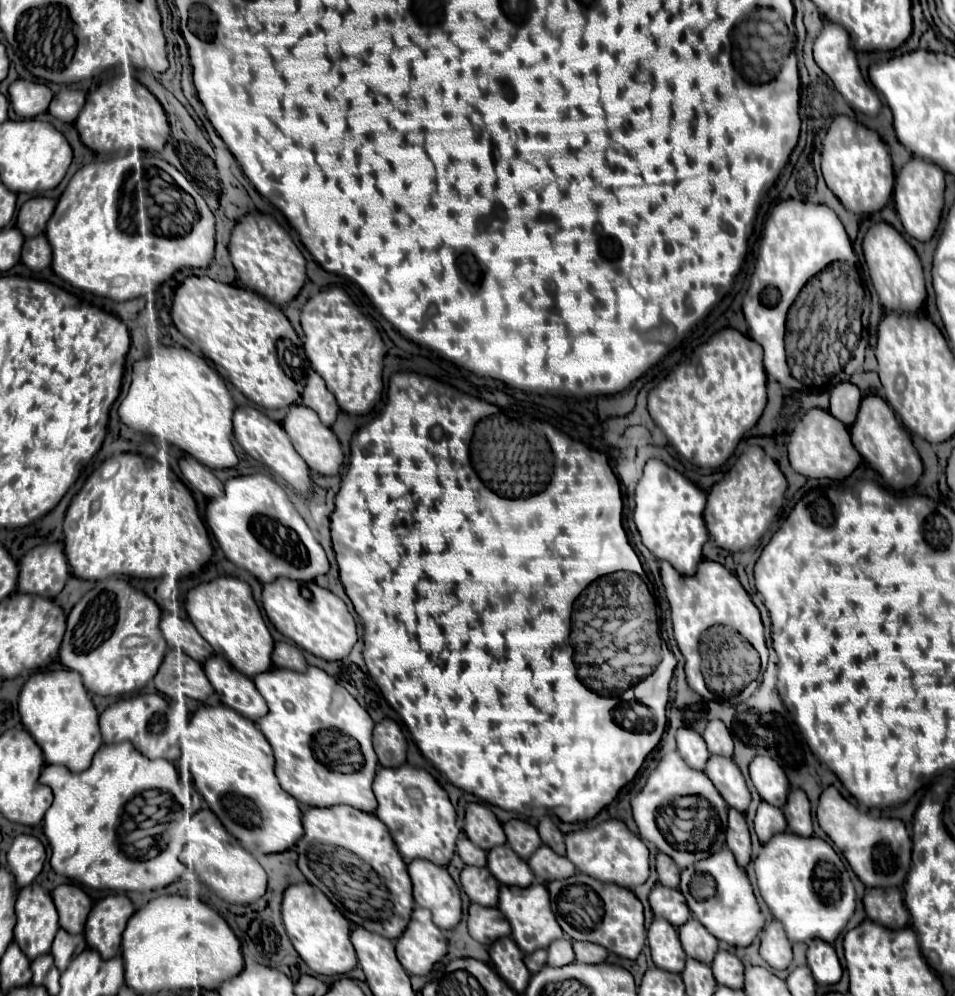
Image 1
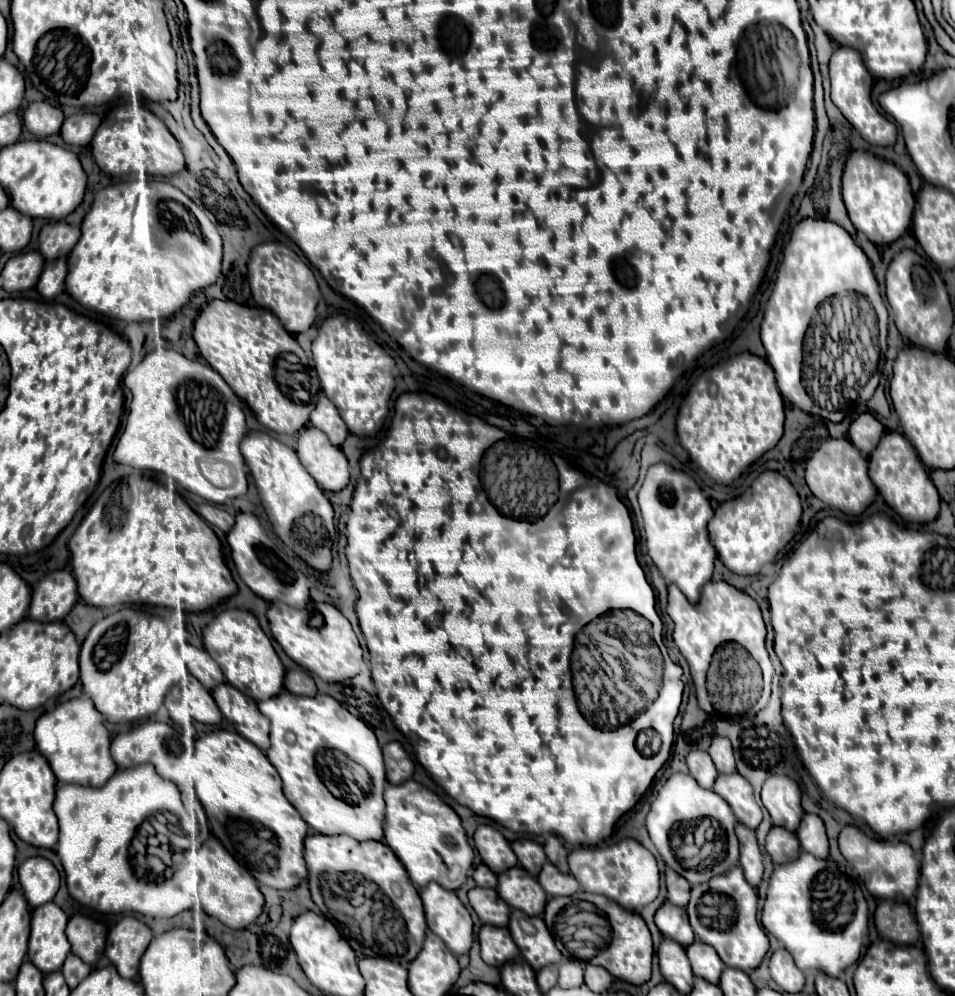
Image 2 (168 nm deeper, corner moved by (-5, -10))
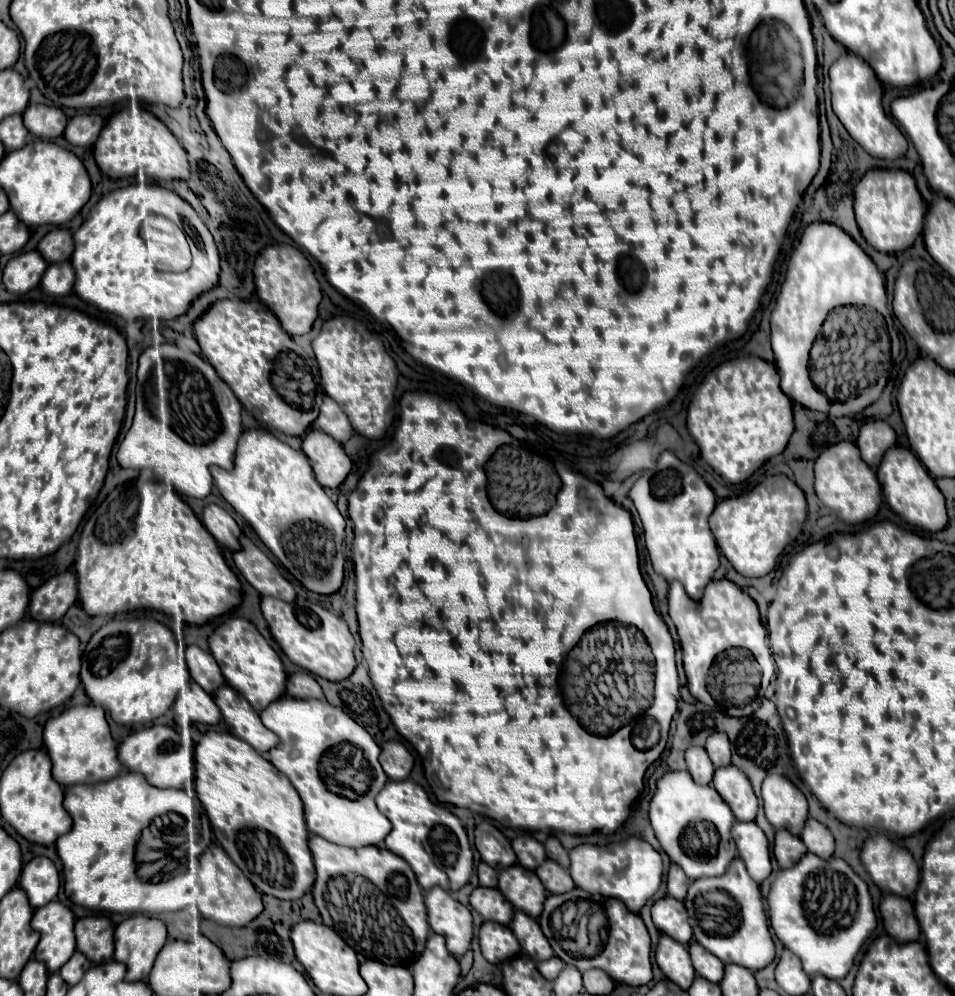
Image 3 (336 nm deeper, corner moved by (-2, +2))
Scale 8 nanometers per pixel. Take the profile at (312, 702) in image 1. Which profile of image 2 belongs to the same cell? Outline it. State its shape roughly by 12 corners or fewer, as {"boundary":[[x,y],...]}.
{"boundary":[[333,696],[259,710],[285,798],[319,834],[383,840],[373,730]]}

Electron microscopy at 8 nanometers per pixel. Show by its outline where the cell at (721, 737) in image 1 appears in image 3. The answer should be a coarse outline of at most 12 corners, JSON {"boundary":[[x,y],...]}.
{"boundary":[[724,732],[706,740],[716,768],[730,764],[730,742]]}

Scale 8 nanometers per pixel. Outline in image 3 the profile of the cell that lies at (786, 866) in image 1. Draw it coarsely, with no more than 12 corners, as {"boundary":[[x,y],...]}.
{"boundary":[[806,854],[770,924],[808,976],[842,980],[878,924],[866,882]]}

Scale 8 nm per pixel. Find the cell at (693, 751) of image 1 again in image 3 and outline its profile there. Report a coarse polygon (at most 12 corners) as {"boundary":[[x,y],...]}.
{"boundary":[[700,746],[686,750],[686,766],[696,784],[708,786],[714,766]]}

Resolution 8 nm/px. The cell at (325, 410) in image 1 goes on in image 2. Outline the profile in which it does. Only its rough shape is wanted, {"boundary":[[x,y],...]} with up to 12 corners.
{"boundary":[[323,392],[311,412],[311,424],[341,446],[349,430],[335,404]]}

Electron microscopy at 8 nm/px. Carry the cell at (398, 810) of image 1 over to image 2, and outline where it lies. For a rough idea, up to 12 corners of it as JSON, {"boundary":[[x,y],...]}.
{"boundary":[[387,784],[385,844],[417,888],[457,890],[461,818],[427,786]]}

